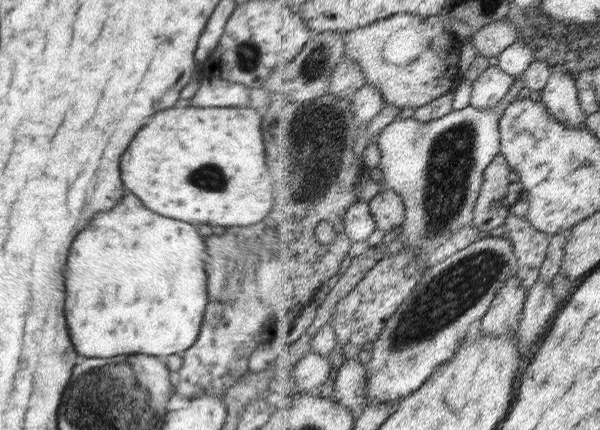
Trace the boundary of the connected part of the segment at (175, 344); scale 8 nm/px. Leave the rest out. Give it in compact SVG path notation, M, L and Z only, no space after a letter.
M124 192L124 198L120 199L118 205L114 205L108 211L100 211L88 221L88 225L80 230L70 245L70 253L66 267L64 267L65 279L65 306L64 314L71 342L75 351L88 358L112 358L113 356L131 354L151 354L152 356L170 356L188 350L194 344L201 332L201 324L208 303L206 290L204 289L206 276L204 268L206 265L205 239L198 233L196 226L188 222L180 222L175 218L152 212L144 203L130 192Z

